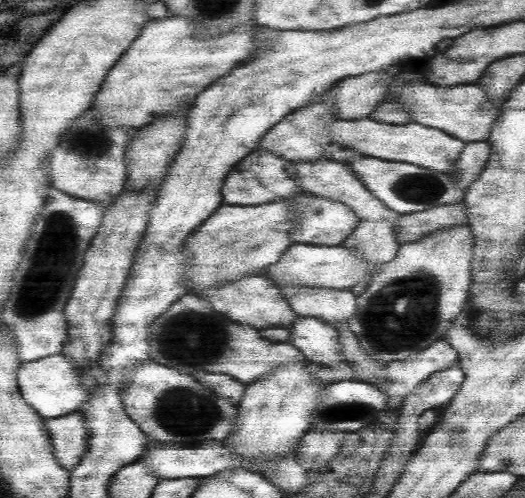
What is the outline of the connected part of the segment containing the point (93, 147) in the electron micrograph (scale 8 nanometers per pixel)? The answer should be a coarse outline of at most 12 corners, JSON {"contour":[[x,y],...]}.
{"contour":[[77,116],[47,156],[65,194],[109,204],[143,128]]}

